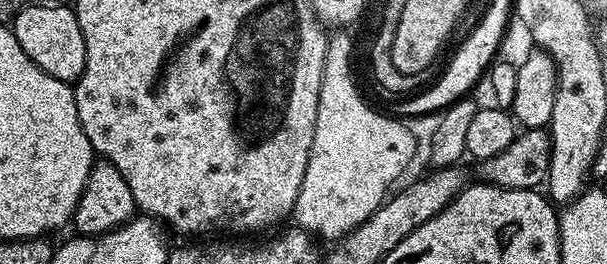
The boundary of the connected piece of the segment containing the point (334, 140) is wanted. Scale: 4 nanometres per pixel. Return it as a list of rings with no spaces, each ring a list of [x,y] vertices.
[[[340,31],[337,37],[333,36],[328,42],[328,54],[324,60],[324,70],[322,71],[322,87],[318,95],[318,115],[316,116],[316,126],[314,127],[314,143],[310,147],[310,159],[306,163],[306,175],[302,179],[302,187],[298,191],[298,199],[296,200],[296,208],[294,210],[295,224],[299,228],[320,237],[332,237],[331,239],[339,239],[356,229],[367,219],[375,209],[380,208],[388,197],[387,188],[394,179],[398,179],[402,169],[406,167],[406,163],[410,163],[410,157],[415,153],[414,135],[408,129],[407,124],[403,120],[397,119],[395,116],[383,117],[376,109],[371,109],[364,102],[362,94],[356,90],[356,81],[352,78],[352,41],[347,37],[347,32]]]

